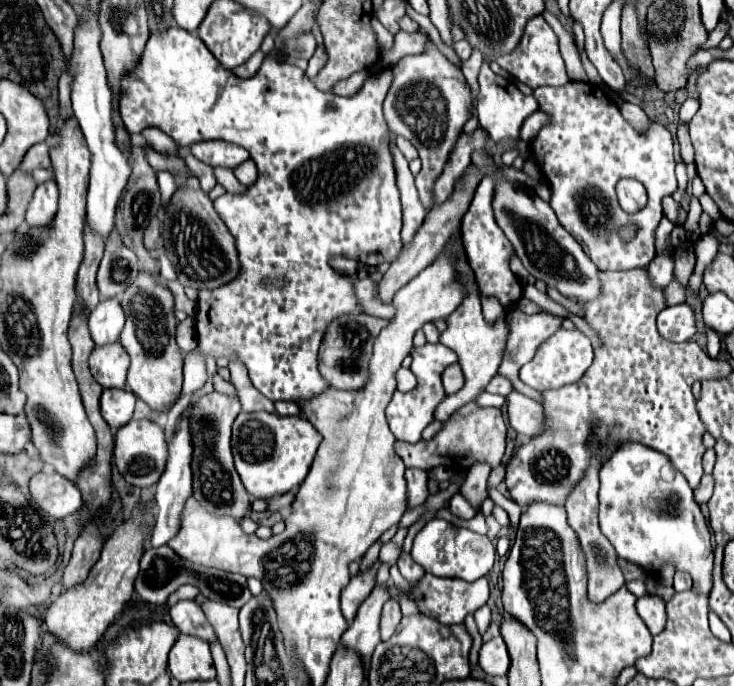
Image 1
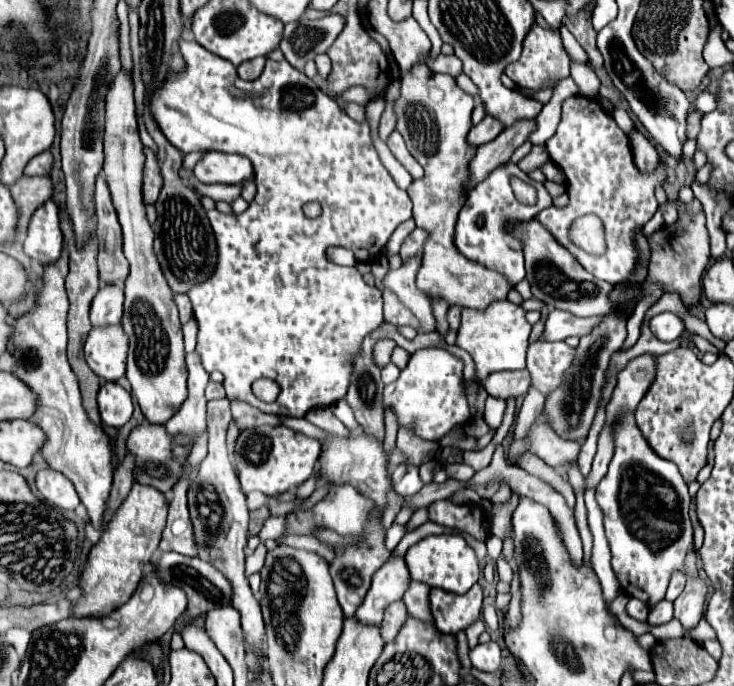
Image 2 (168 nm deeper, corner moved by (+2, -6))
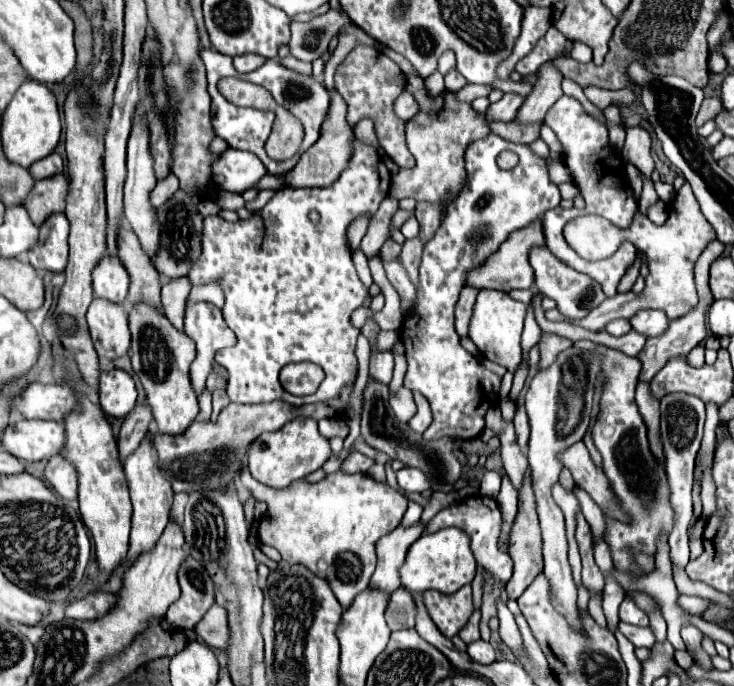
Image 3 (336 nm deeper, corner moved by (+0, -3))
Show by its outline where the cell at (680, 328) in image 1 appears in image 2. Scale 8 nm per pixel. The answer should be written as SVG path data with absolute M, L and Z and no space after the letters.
M660 313L660 315L652 317L648 327L650 327L652 335L656 339L660 339L660 341L674 341L684 331L682 319L678 315L674 315L674 313Z

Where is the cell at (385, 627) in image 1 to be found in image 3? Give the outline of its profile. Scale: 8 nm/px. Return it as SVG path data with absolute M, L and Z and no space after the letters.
M406 588L396 590L386 608L386 622L390 630L402 630L402 628L414 628L414 616L416 616L416 606L412 600L412 594Z

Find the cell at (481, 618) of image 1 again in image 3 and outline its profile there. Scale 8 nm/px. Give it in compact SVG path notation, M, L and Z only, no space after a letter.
M476 610L472 616L470 616L470 620L468 620L468 624L460 630L460 634L458 634L466 644L470 644L470 642L476 642L478 638L480 638L480 610Z

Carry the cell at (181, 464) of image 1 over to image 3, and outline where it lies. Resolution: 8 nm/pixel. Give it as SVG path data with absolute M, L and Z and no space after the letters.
M208 302L186 306L184 332L196 344L196 360L190 366L190 380L194 392L200 396L206 388L206 378L212 372L216 350L236 344L236 336L226 326L220 308Z

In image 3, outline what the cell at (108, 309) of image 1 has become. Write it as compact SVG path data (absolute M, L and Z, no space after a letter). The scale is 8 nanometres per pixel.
M108 254L98 262L94 274L94 296L102 300L110 300L114 304L122 304L128 294L128 272L120 264L118 258L110 258Z

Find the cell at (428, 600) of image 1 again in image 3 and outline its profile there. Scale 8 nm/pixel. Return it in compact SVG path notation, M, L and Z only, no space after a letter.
M470 586L460 588L460 592L454 592L452 596L444 596L442 592L428 590L424 592L424 604L438 630L448 638L456 636L460 628L466 626L468 618L474 612Z

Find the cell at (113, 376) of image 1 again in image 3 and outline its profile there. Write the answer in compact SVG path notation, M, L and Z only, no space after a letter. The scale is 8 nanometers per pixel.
M94 298L86 318L94 348L100 358L108 358L114 362L128 354L130 330L126 320L126 308L122 304Z

